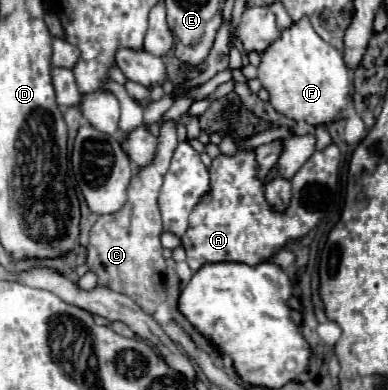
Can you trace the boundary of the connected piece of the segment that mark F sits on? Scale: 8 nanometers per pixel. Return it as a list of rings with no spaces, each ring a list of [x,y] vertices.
[[[305,16],[281,30],[279,38],[263,52],[257,72],[273,108],[297,122],[305,120],[311,126],[331,122],[347,104],[351,72],[343,64],[343,54],[319,36]]]

